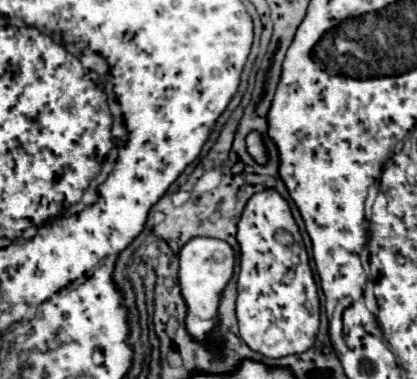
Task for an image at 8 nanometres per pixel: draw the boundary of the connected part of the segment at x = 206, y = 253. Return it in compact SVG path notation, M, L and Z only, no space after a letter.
M193 238L189 240L181 252L179 252L179 284L181 284L181 292L183 298L187 302L189 314L187 314L187 330L189 334L203 342L209 338L211 328L217 326L217 308L219 308L219 300L221 300L221 292L225 288L225 284L229 282L229 278L233 276L233 264L235 264L235 256L233 250L227 242L217 240L217 238Z

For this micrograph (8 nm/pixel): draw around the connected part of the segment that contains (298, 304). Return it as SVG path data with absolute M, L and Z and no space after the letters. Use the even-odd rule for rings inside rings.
M263 190L249 198L237 224L237 242L241 252L241 270L237 278L237 320L241 338L251 350L261 352L267 358L281 358L287 354L305 352L313 346L313 338L319 328L319 300L317 292L315 296L299 296L299 292L279 292L281 284L293 284L293 272L311 272L311 268L291 208L277 190Z

